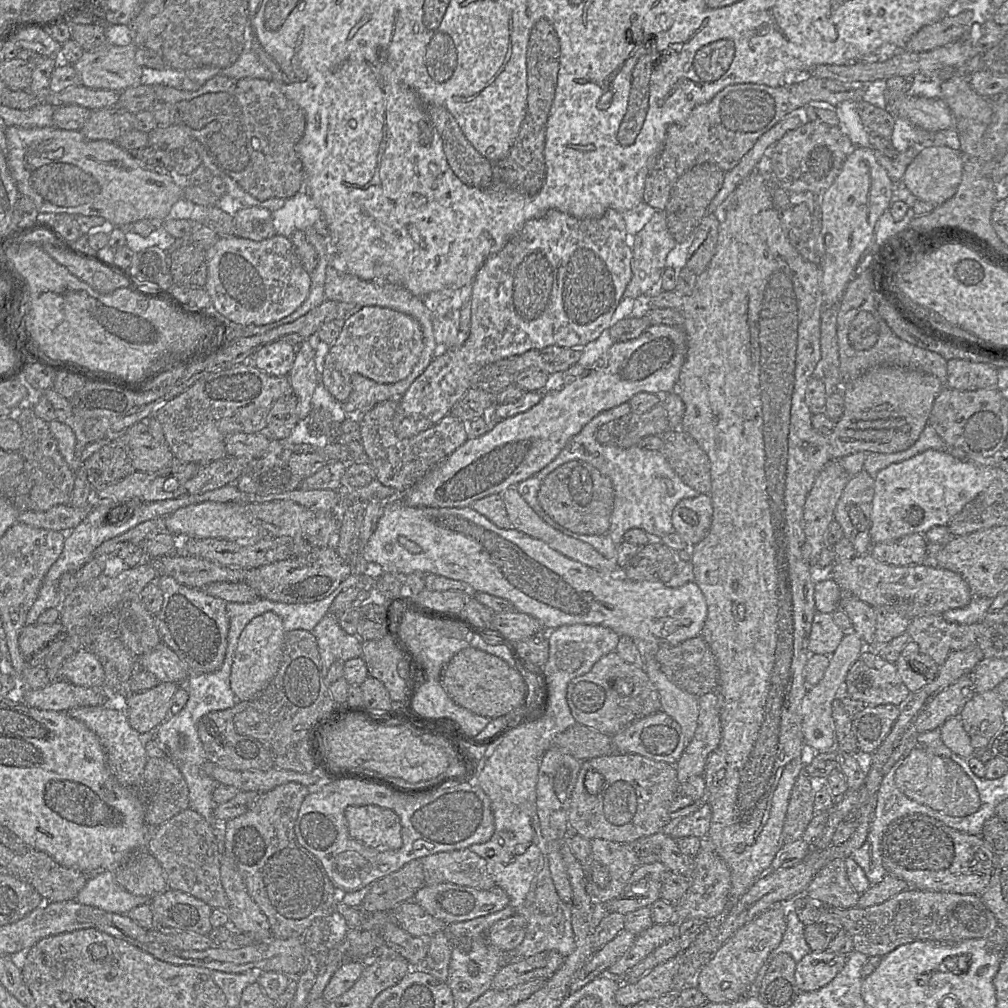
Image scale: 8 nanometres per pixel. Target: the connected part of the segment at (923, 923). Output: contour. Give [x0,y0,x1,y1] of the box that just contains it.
[822,889,999,957]

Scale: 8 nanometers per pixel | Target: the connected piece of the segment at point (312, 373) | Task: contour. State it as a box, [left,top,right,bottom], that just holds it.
[287,340,318,419]

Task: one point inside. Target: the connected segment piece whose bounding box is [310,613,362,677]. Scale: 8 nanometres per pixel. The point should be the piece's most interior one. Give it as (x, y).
(334, 644)

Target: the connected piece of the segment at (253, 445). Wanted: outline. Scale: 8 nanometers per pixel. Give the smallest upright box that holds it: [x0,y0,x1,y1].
[225,432,271,458]

